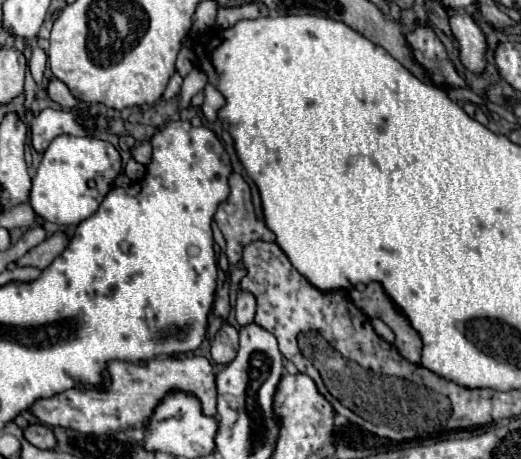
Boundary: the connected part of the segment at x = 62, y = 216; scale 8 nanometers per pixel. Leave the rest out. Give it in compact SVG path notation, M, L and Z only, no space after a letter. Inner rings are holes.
M62 134L52 140L42 156L42 162L32 178L30 206L44 220L56 224L80 224L82 220L96 214L114 178L122 172L120 154L110 142L98 138L78 138ZM88 180L96 180L96 188L88 186Z

